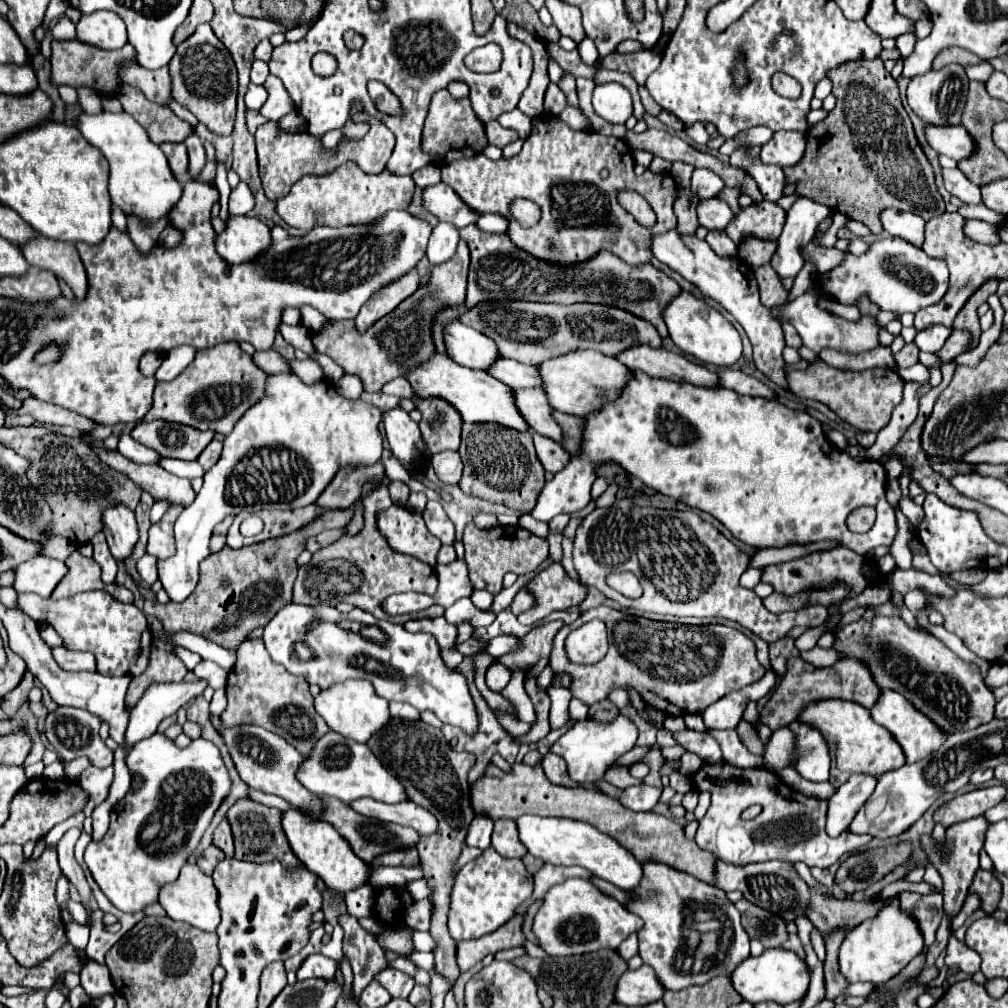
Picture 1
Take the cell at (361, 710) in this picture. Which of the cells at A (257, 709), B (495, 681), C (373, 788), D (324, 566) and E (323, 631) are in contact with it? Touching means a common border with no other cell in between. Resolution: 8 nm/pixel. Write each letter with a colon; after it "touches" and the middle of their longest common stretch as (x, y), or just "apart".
A: touches (320, 714)
B: apart
C: touches (347, 737)
D: apart
E: touches (359, 679)

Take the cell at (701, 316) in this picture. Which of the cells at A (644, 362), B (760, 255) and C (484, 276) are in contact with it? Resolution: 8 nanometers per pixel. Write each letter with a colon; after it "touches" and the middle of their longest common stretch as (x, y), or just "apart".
A: touches (690, 358)
B: apart
C: touches (664, 311)

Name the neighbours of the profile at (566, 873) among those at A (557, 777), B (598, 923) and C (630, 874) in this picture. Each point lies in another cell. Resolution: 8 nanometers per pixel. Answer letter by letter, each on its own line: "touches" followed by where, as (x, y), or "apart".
A: apart
B: touches (564, 881)
C: touches (570, 866)

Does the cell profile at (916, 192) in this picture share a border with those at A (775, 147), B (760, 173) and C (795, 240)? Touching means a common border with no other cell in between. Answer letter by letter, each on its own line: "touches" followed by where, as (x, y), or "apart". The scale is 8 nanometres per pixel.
A: touches (802, 155)
B: touches (784, 175)
C: touches (818, 201)

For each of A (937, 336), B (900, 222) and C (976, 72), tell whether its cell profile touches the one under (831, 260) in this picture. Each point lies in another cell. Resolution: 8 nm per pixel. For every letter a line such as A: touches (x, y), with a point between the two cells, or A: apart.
A: apart
B: apart
C: apart

